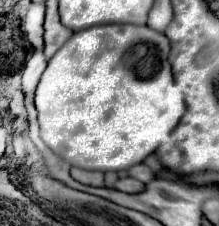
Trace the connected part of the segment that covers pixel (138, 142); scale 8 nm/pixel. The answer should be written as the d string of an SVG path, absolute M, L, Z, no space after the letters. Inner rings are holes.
M108 24L74 32L48 60L48 68L36 88L40 136L46 146L68 164L84 170L120 172L140 164L172 134L186 110L182 92L174 86L168 54L168 38L148 26Z

